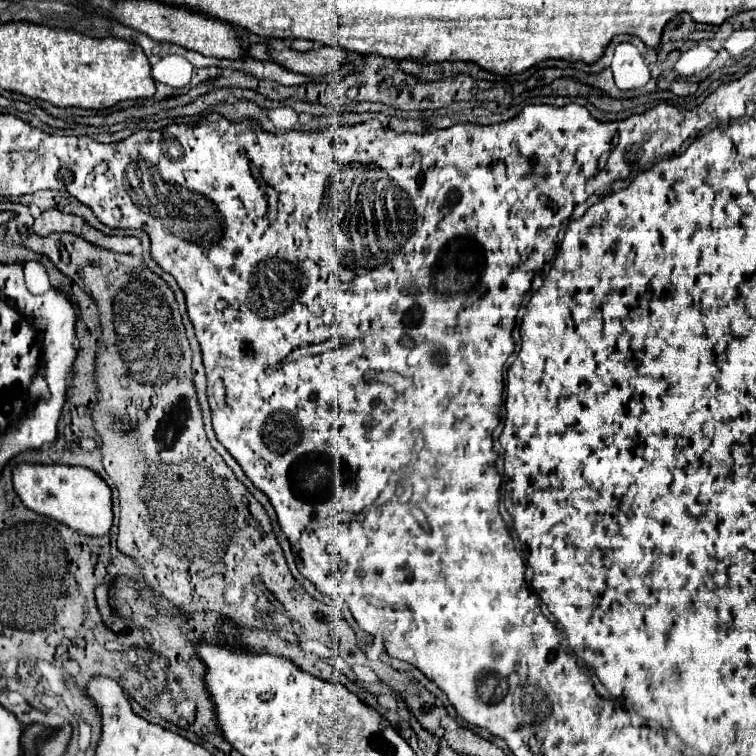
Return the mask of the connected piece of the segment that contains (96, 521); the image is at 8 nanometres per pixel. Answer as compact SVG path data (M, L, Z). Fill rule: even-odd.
M20 463L12 473L14 489L18 491L20 501L40 513L54 517L56 521L66 523L68 527L86 533L86 535L108 535L112 525L112 495L110 487L86 467L68 467L68 465L32 465Z

